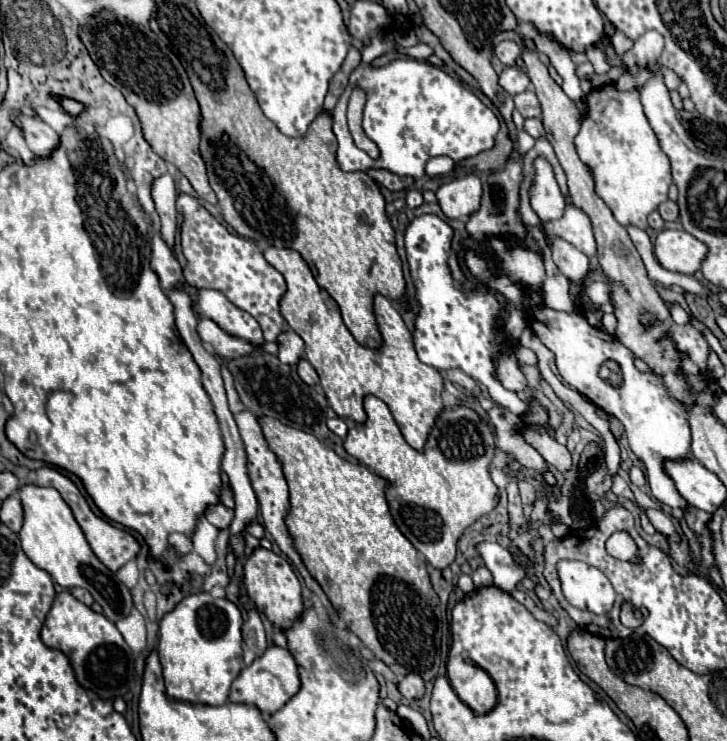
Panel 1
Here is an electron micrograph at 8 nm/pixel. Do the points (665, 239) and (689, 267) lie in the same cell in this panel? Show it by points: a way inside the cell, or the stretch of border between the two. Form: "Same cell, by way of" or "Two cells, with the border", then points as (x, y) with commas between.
Same cell, by way of (674, 261)

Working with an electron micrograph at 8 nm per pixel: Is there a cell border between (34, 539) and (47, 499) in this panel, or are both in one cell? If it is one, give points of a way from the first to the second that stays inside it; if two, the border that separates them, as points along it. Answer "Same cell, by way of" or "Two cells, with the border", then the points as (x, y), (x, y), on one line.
Same cell, by way of (40, 520)

